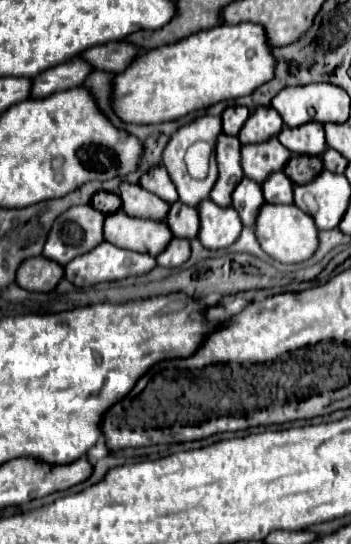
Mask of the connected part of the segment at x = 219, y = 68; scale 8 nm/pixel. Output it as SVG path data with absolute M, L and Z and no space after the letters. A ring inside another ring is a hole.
M240 22L234 26L222 24L206 32L196 32L186 40L178 40L174 44L138 54L124 72L114 76L112 110L126 124L158 124L158 122L176 120L194 110L208 108L216 102L248 96L260 84L268 82L274 76L274 64L276 60L270 52L270 46L266 44L266 34L262 26L252 22Z

